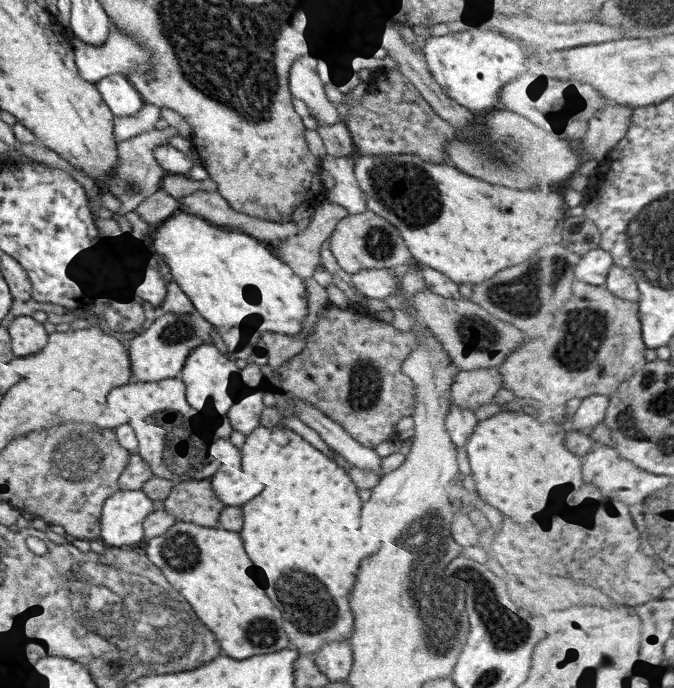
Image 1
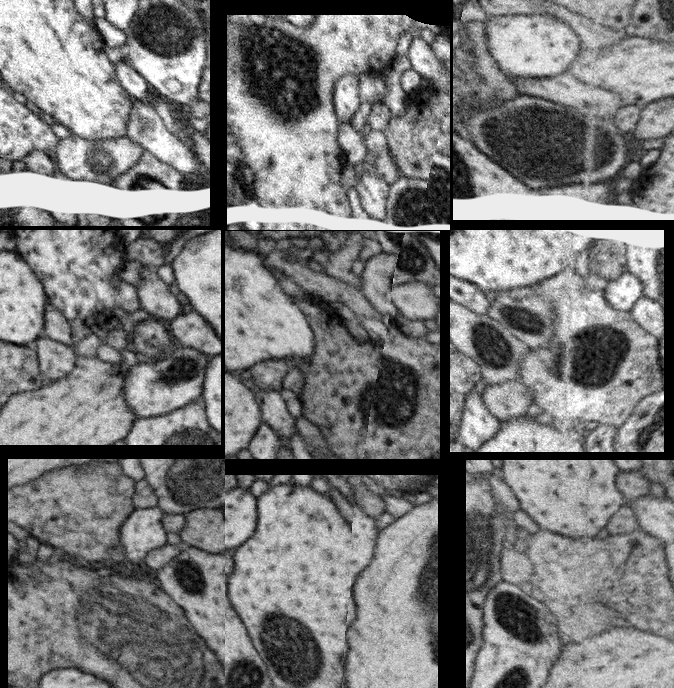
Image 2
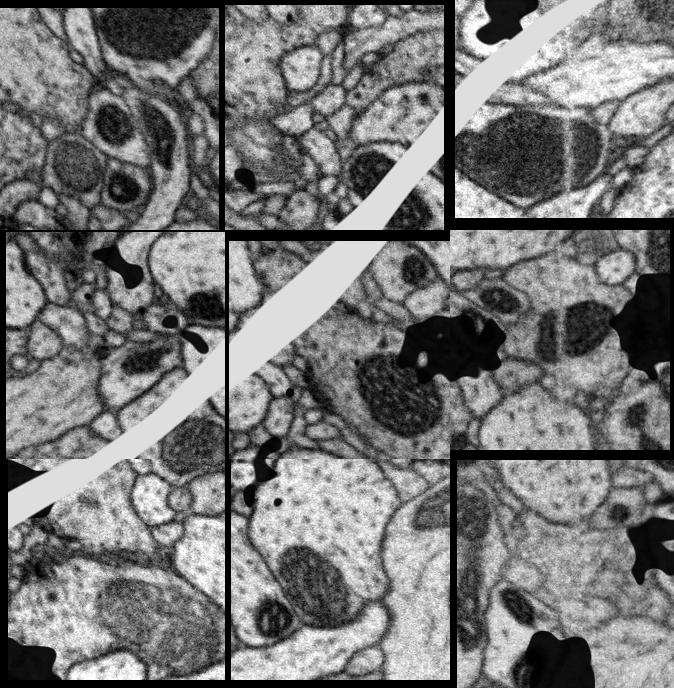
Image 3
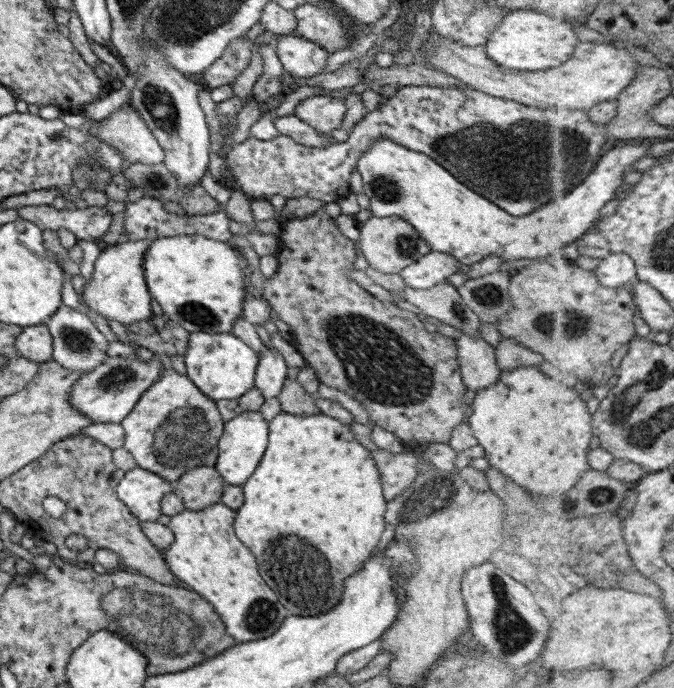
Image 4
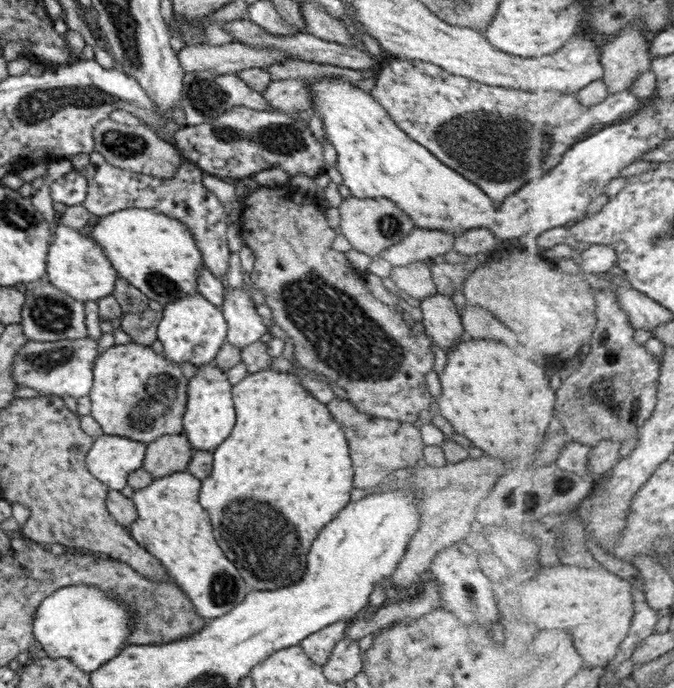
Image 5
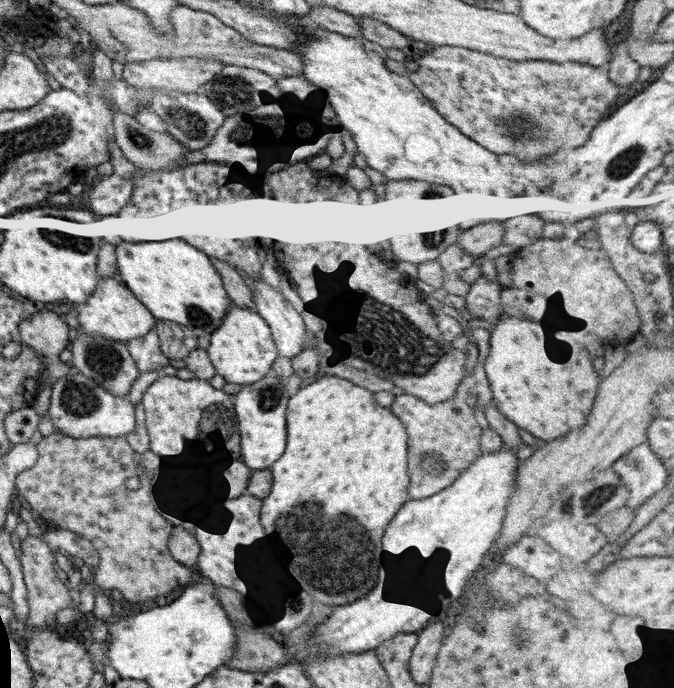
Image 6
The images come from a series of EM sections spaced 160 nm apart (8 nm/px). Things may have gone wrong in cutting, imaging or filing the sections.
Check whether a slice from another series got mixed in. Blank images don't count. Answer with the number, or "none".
none

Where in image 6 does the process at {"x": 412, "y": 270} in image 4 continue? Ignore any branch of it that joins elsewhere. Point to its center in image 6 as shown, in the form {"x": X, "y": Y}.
{"x": 481, "y": 239}

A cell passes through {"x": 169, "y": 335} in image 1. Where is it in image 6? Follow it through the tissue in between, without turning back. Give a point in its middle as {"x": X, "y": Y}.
{"x": 77, "y": 408}

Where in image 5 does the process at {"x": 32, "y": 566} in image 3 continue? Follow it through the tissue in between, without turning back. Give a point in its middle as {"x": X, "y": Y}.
{"x": 0, "y": 594}

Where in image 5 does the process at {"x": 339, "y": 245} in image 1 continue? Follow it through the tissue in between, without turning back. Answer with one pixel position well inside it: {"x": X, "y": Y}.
{"x": 368, "y": 225}

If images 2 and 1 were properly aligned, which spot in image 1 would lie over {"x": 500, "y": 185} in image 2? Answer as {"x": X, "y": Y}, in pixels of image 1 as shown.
{"x": 457, "y": 196}

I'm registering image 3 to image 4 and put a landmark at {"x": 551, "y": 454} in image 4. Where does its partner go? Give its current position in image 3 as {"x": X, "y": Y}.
{"x": 570, "y": 469}

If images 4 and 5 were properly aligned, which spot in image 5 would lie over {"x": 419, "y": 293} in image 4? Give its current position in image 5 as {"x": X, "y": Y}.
{"x": 391, "y": 274}

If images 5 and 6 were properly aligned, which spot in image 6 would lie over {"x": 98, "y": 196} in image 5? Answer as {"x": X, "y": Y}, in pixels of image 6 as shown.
{"x": 134, "y": 205}

